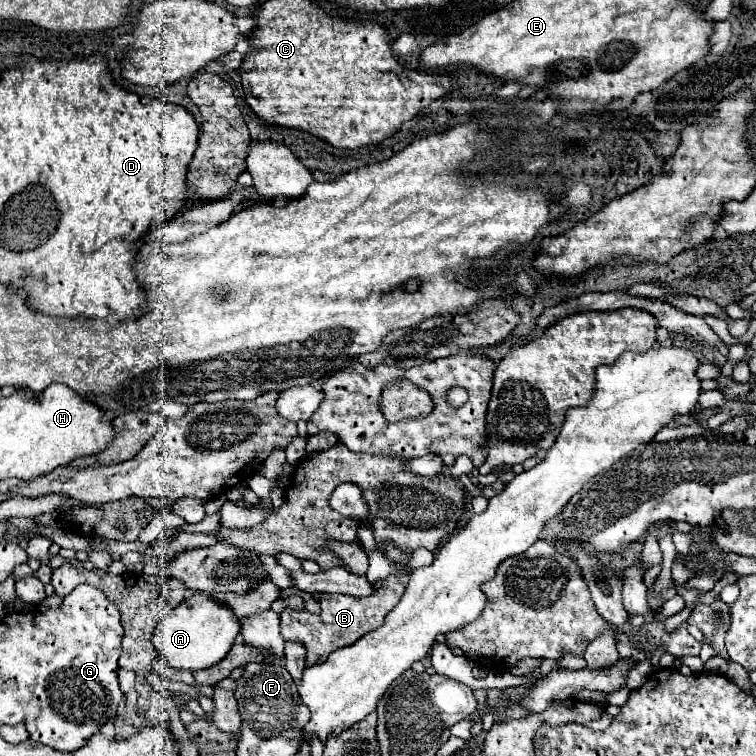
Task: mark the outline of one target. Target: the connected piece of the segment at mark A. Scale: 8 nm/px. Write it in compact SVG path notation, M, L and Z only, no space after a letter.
M196 592L156 626L152 642L156 652L170 668L196 672L220 662L232 648L238 634L240 634L238 618L224 604L212 602L206 594Z

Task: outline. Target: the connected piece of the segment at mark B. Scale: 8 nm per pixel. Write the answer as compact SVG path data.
M396 574L388 576L386 580L376 582L376 592L374 596L368 596L366 600L358 600L354 596L326 596L320 594L320 614L310 614L310 612L292 612L284 610L280 614L282 618L282 636L284 640L300 640L306 646L306 666L326 662L330 652L354 644L358 638L364 636L364 630L376 630L378 626L384 624L386 614L390 608L398 604L398 600L404 594L408 574Z

